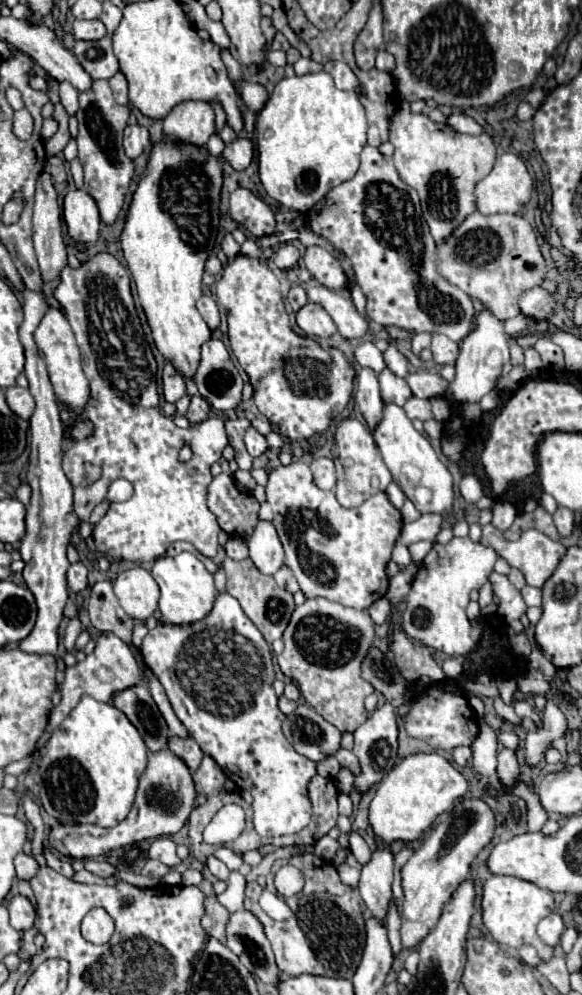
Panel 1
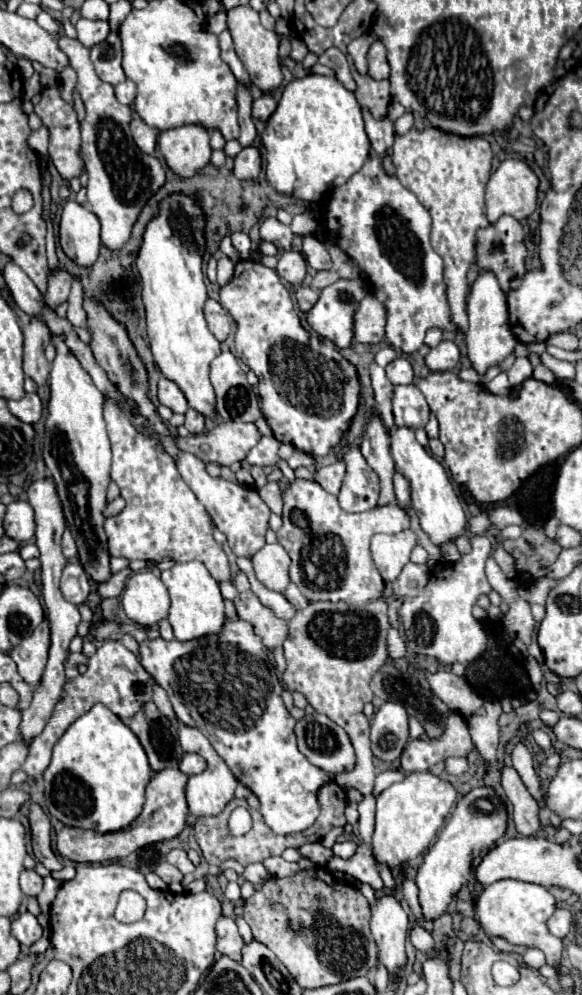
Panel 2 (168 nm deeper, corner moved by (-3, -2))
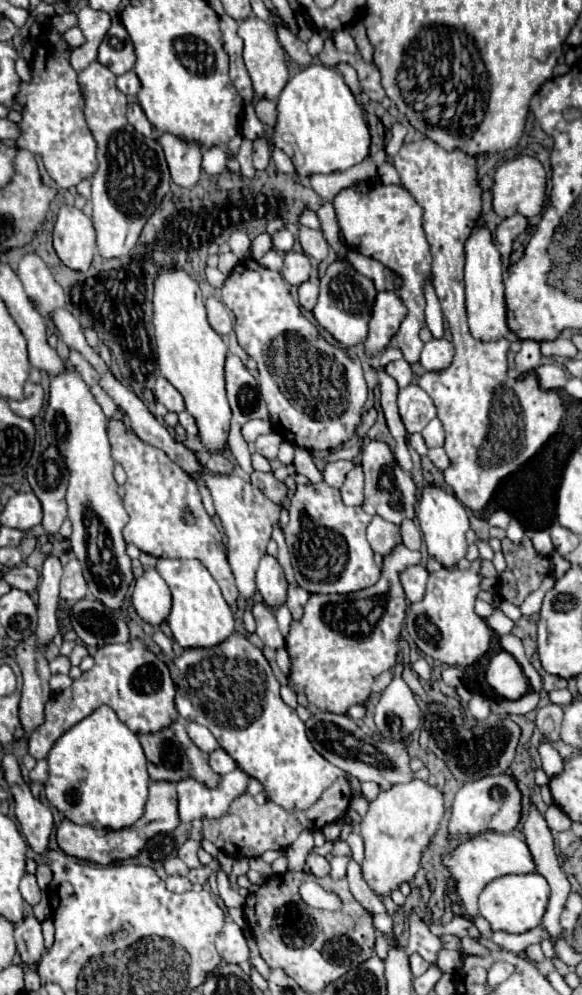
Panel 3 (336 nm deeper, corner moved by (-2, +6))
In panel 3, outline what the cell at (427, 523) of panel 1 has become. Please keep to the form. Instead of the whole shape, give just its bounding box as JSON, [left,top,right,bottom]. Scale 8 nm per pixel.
[367,516,401,556]

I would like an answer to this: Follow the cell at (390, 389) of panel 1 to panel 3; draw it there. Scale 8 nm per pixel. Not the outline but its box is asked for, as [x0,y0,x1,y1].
[399,384,435,434]

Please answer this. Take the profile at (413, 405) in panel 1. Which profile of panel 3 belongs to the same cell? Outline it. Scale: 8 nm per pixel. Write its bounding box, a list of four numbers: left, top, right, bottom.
[421,418,445,448]

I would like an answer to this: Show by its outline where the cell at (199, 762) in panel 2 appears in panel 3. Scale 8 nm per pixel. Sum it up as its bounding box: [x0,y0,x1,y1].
[209,748,237,774]

